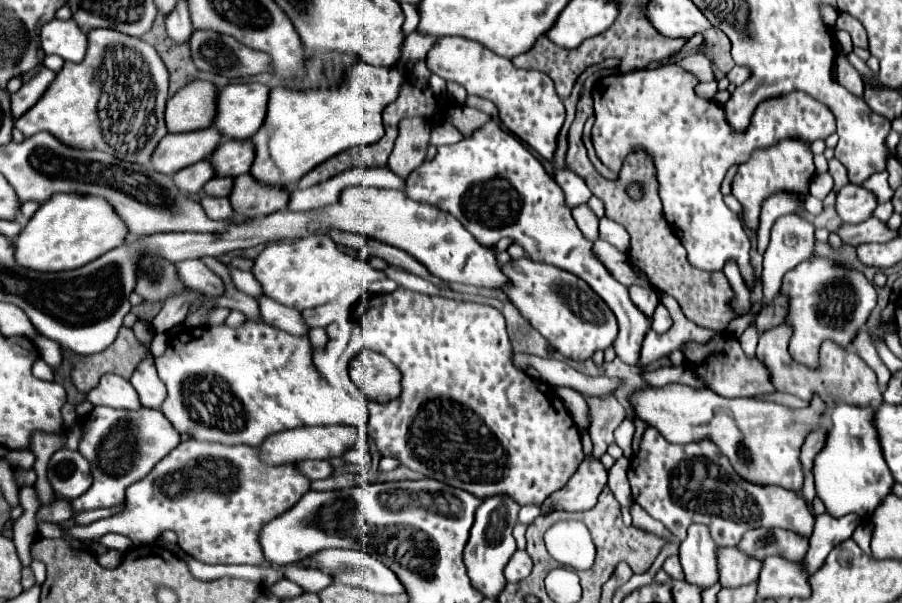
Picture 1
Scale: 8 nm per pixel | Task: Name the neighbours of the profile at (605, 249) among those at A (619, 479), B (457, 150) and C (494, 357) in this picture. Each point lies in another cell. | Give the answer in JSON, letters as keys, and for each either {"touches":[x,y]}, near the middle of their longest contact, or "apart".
{"A":"apart","B":{"touches":[606,267]},"C":"apart"}

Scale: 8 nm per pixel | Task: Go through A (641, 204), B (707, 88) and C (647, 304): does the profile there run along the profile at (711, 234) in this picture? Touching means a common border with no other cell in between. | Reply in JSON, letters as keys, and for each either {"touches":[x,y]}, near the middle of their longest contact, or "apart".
{"A":{"touches":[663,212]},"B":{"touches":[698,94]},"C":"apart"}

